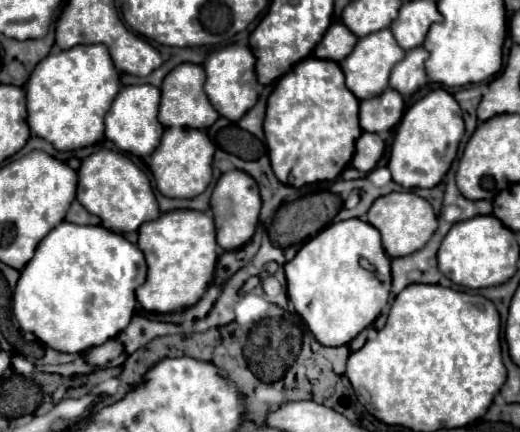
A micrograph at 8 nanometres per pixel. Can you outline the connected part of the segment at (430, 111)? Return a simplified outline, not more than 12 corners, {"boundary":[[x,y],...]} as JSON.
{"boundary":[[445,89],[397,125],[387,163],[405,189],[435,187],[465,125]]}

